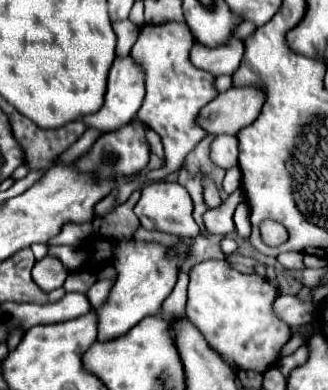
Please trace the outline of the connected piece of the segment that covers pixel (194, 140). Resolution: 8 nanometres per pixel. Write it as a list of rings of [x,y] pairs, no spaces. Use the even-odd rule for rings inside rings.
[[[163,22],[159,26],[145,24],[139,32],[135,46],[131,48],[131,56],[145,68],[145,84],[147,84],[147,94],[141,110],[137,112],[137,118],[159,134],[165,148],[167,164],[141,175],[136,181],[120,184],[116,200],[118,206],[124,204],[135,190],[141,190],[147,181],[164,180],[169,174],[179,170],[185,162],[185,156],[207,136],[207,132],[199,126],[197,116],[201,108],[207,106],[207,102],[211,102],[219,92],[215,90],[215,76],[191,64],[187,56],[187,46],[193,46],[193,42],[195,40],[187,24]]]

